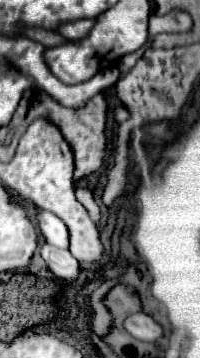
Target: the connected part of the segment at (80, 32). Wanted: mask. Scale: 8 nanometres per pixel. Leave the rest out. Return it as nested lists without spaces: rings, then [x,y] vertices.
[[[79,19],[79,21],[69,21],[65,25],[59,25],[59,29],[55,29],[59,35],[63,35],[65,39],[83,39],[87,35],[87,31],[93,27],[95,19],[87,21],[87,19]]]

